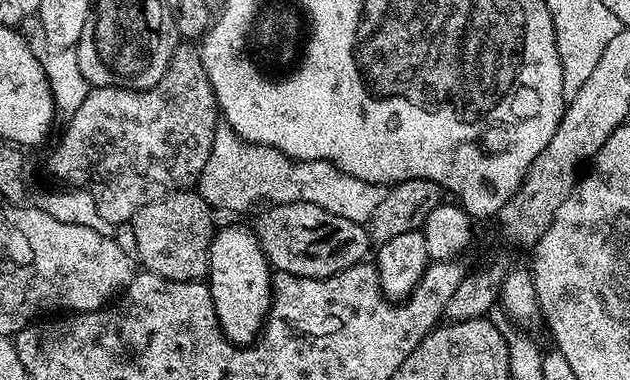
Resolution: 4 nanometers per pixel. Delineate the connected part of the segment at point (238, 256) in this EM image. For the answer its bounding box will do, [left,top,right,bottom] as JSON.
[208,226,272,346]

